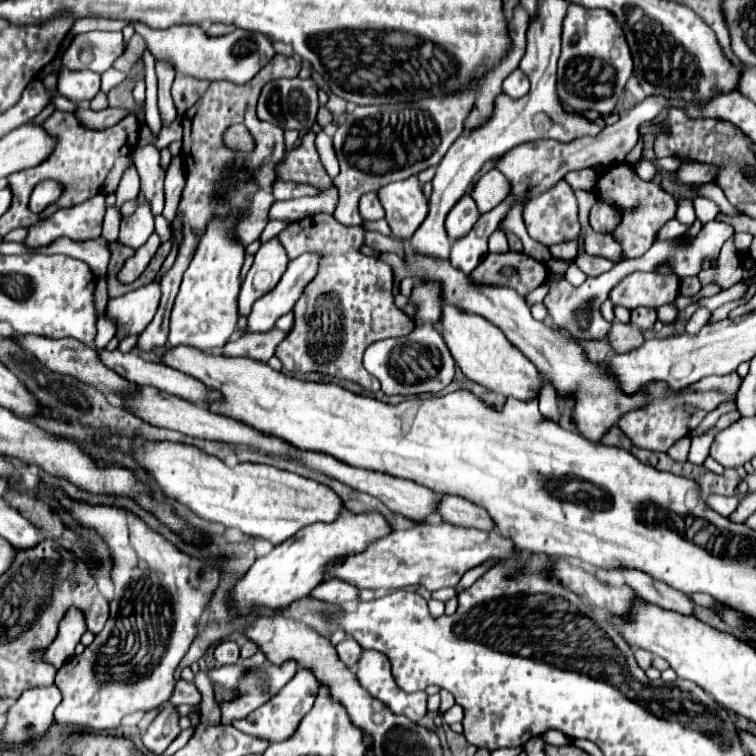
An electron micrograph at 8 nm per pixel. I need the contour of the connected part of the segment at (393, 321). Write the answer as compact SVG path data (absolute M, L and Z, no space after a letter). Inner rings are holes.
M330 214L288 222L278 234L290 260L306 252L320 254L322 258L322 262L318 262L318 274L294 306L292 330L276 348L284 372L320 372L360 384L368 392L380 390L380 382L362 366L362 354L376 340L410 334L410 330L414 330L414 320L394 306L394 276L390 266L362 254L364 234L362 226L342 226Z

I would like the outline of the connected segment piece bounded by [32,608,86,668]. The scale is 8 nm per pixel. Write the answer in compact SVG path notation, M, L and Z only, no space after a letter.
M70 608L64 620L60 622L60 630L54 642L46 650L36 650L32 654L36 658L46 658L46 662L50 662L54 668L60 668L74 656L74 648L84 632L86 632L86 622L82 618L82 612Z

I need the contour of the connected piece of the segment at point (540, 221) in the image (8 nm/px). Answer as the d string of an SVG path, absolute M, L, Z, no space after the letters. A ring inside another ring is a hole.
M560 180L558 186L554 186L554 190L548 190L546 194L530 200L524 206L524 222L526 222L526 230L530 238L546 246L574 240L580 234L580 224L578 224L578 202L576 202L576 196L570 184L566 180Z

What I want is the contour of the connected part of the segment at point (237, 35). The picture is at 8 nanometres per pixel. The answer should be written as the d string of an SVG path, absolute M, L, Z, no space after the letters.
M136 24L134 28L146 40L146 46L156 60L168 62L176 74L208 82L228 80L234 84L246 84L276 54L268 36L240 28L224 36L208 36L200 26L170 26L166 30L152 30L148 26Z

